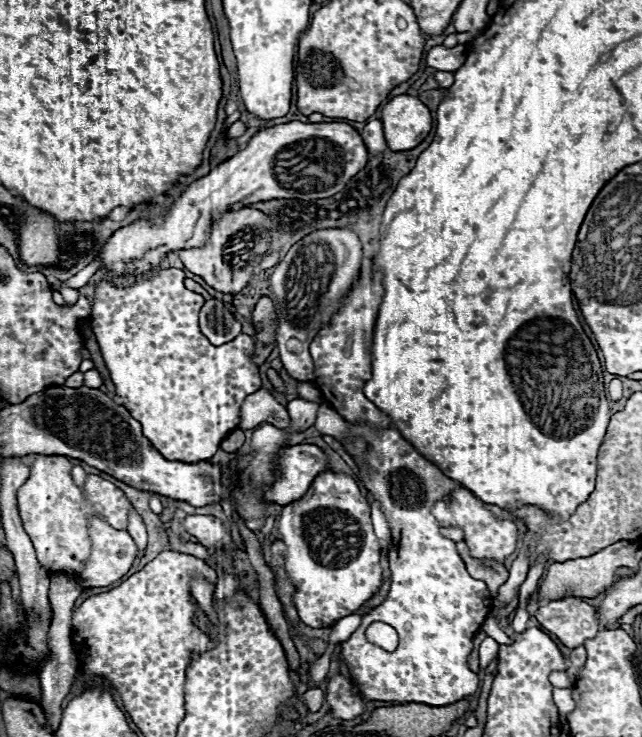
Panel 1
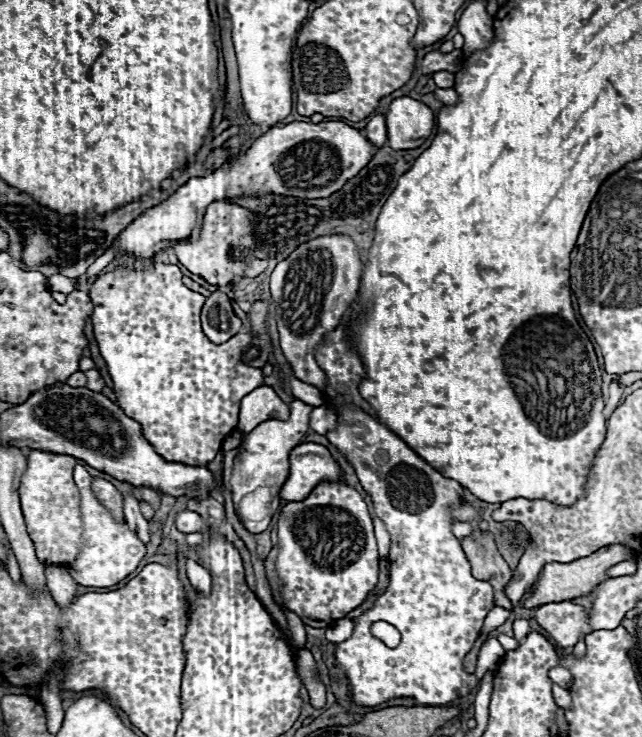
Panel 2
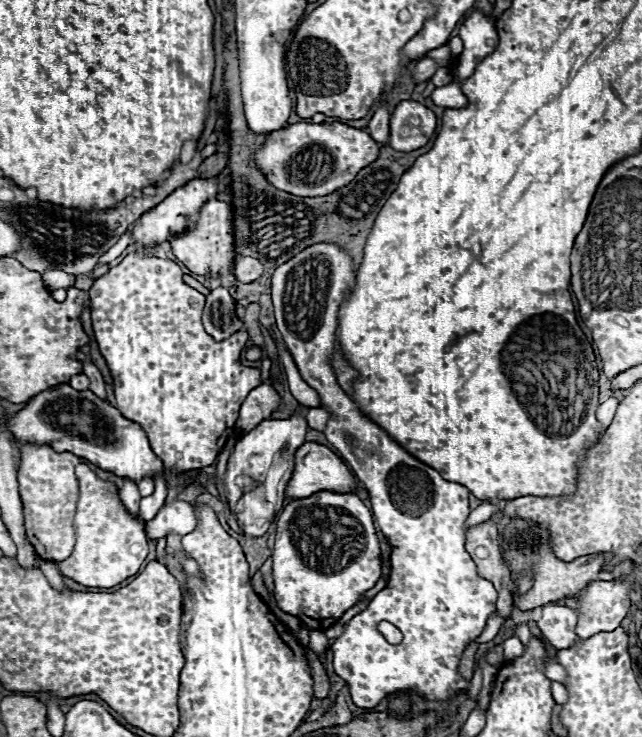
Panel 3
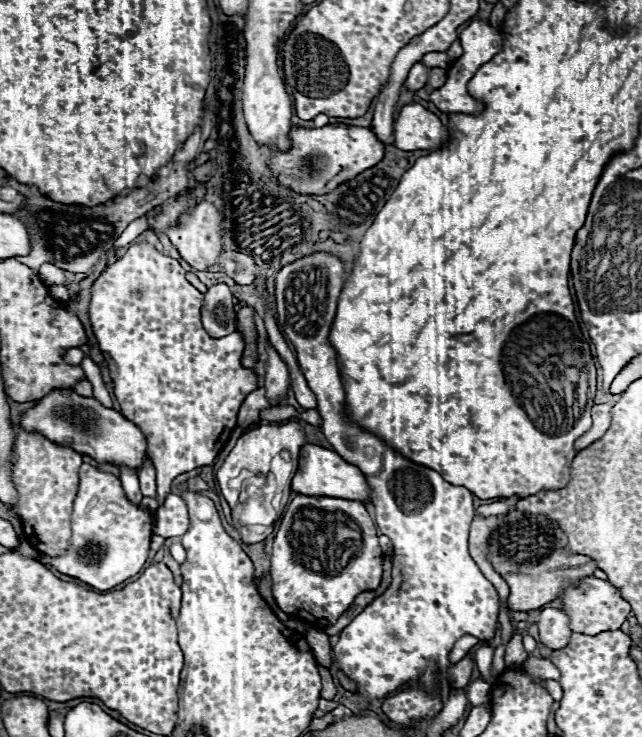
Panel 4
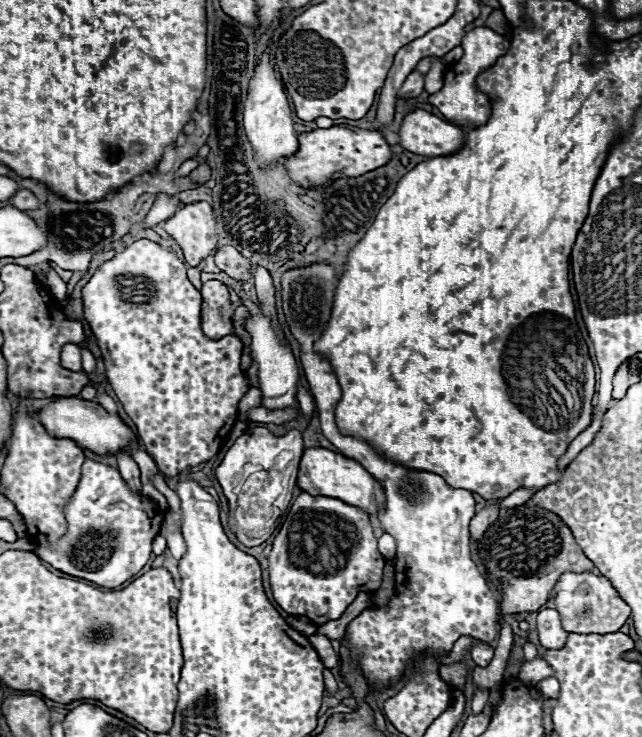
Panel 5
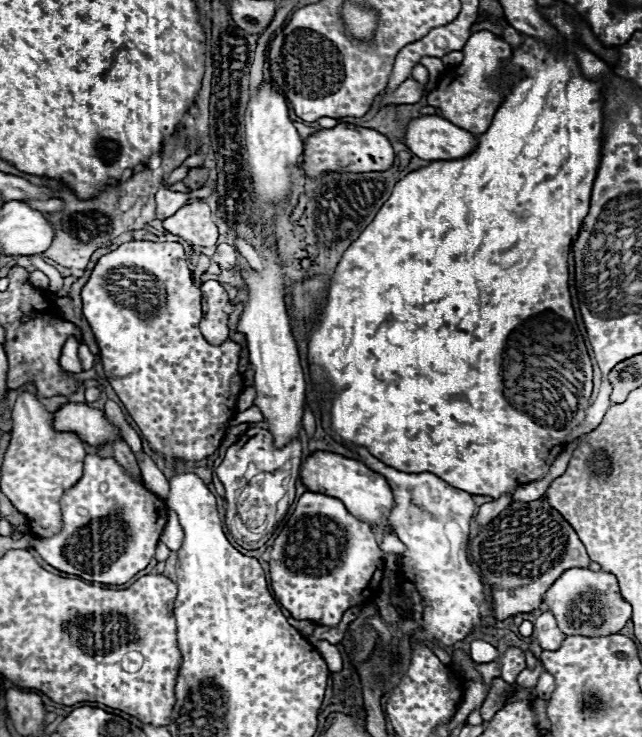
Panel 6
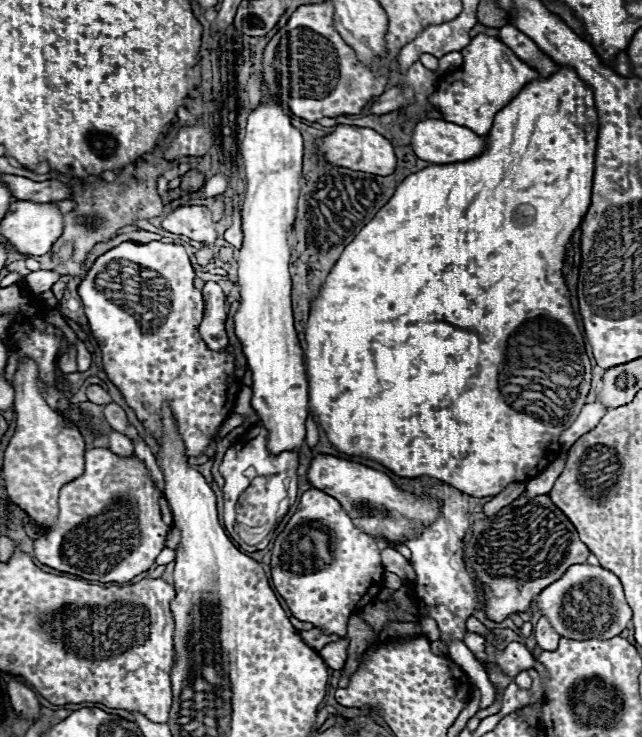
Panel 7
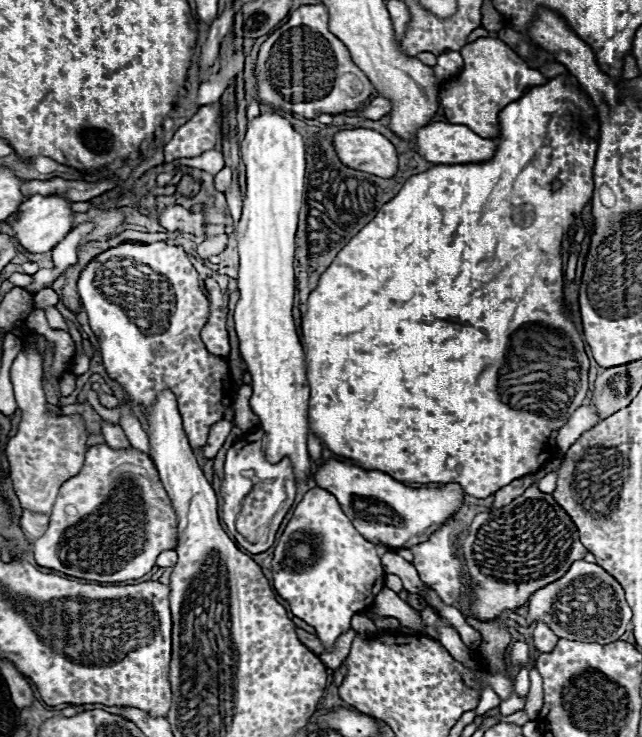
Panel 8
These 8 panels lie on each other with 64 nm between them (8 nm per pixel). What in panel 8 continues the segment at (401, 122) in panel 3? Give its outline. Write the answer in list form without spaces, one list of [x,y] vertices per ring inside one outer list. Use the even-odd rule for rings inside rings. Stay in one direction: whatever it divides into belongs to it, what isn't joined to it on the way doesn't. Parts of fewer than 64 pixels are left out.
[[[430,122],[416,132],[416,148],[418,154],[432,162],[432,164],[470,164],[470,162],[484,162],[490,160],[496,148],[492,138],[480,138],[472,130],[460,124],[446,124],[446,122]]]

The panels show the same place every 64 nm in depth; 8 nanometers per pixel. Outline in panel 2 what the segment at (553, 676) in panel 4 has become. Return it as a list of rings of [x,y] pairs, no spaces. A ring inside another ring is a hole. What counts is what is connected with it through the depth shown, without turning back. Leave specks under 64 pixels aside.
[[[556,666],[550,670],[550,680],[562,688],[568,688],[570,686],[570,680],[572,680],[572,674],[568,668],[564,666]]]

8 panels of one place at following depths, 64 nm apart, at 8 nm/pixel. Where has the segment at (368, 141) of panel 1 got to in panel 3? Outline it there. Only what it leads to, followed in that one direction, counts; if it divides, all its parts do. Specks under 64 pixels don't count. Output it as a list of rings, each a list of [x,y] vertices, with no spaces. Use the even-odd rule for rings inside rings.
[[[378,106],[378,110],[374,112],[370,124],[366,126],[366,132],[378,142],[378,144],[386,144],[390,138],[390,112],[386,110],[386,106]]]

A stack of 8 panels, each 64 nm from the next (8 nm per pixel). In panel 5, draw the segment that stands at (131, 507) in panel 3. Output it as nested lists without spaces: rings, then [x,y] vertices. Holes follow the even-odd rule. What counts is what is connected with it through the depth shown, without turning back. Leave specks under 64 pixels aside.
[[[118,452],[116,458],[118,458],[118,470],[120,470],[124,482],[128,484],[128,488],[130,488],[132,492],[140,494],[140,486],[142,486],[142,484],[140,484],[138,464],[136,464],[128,454],[124,454],[124,452]]]

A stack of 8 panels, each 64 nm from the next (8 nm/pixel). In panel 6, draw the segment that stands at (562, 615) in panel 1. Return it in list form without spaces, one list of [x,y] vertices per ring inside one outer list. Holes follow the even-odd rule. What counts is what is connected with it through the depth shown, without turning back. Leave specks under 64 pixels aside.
[[[542,612],[536,622],[534,622],[534,628],[536,628],[536,638],[540,642],[542,648],[560,648],[562,640],[566,638],[566,634],[560,632],[558,624],[556,624],[556,618],[552,612]]]

